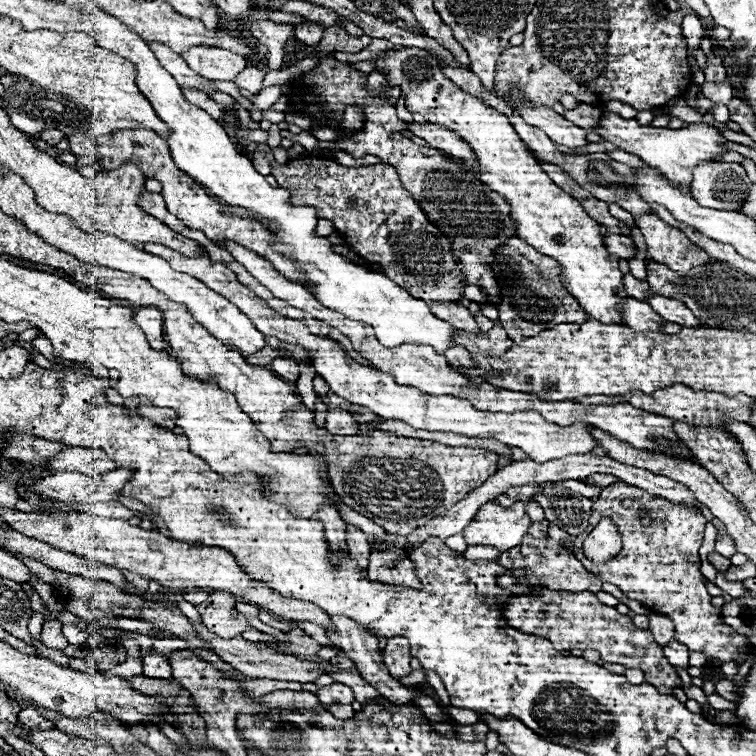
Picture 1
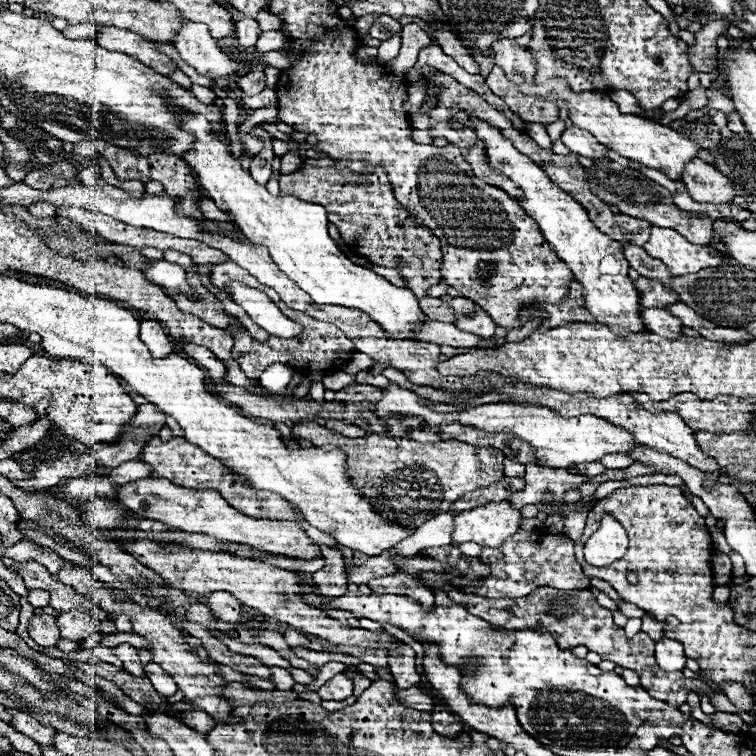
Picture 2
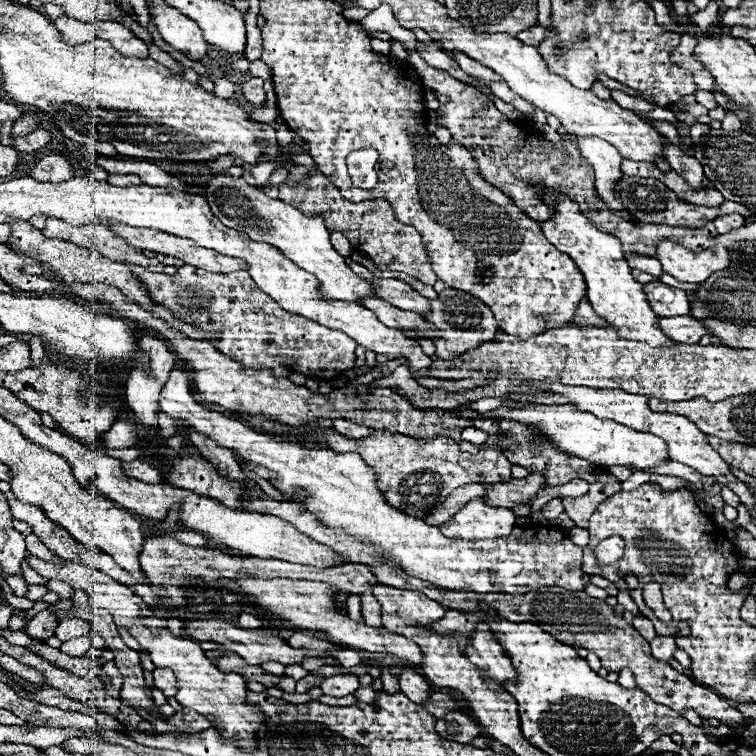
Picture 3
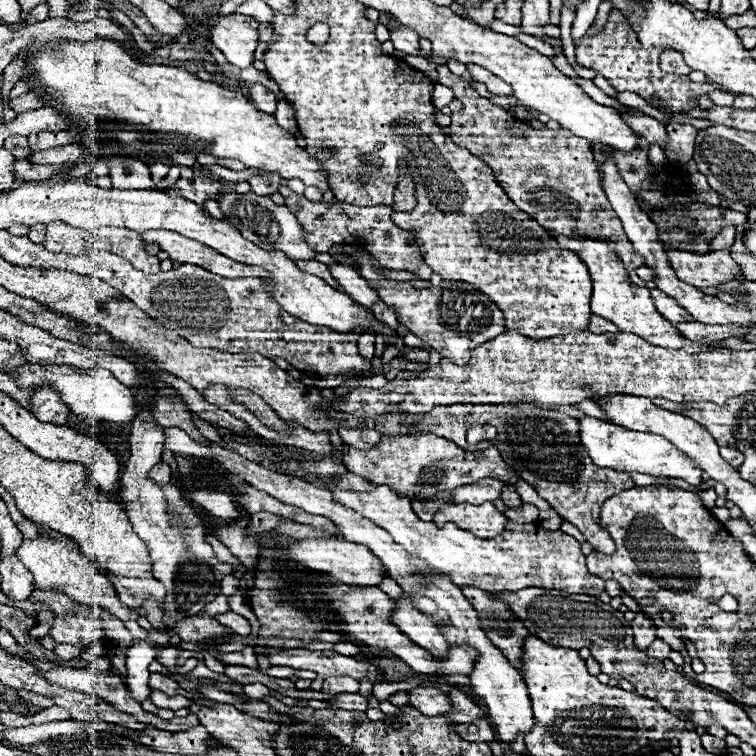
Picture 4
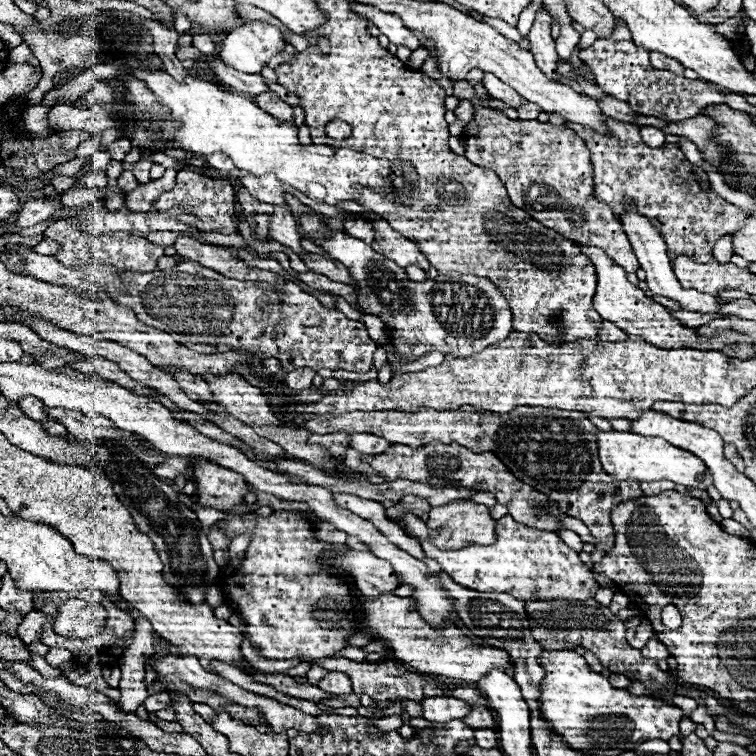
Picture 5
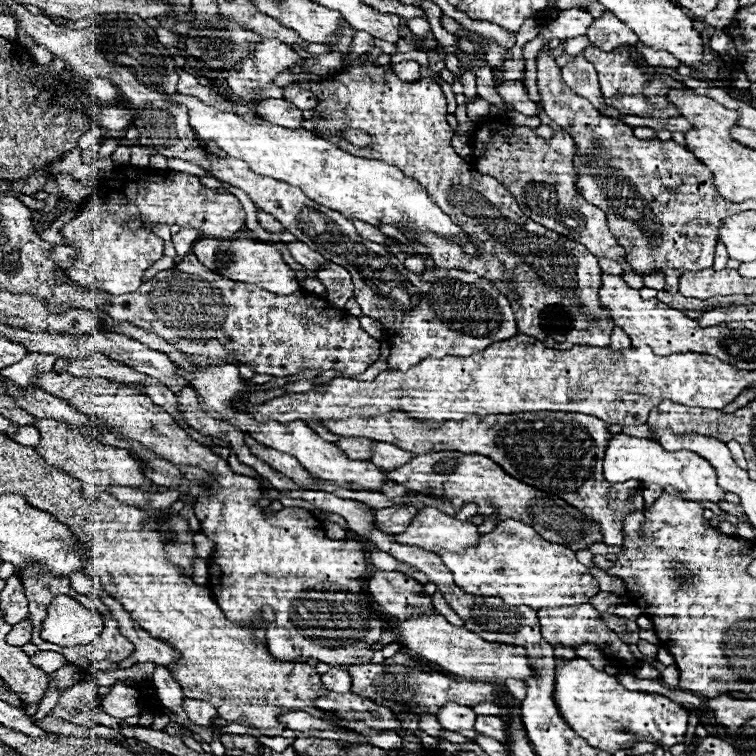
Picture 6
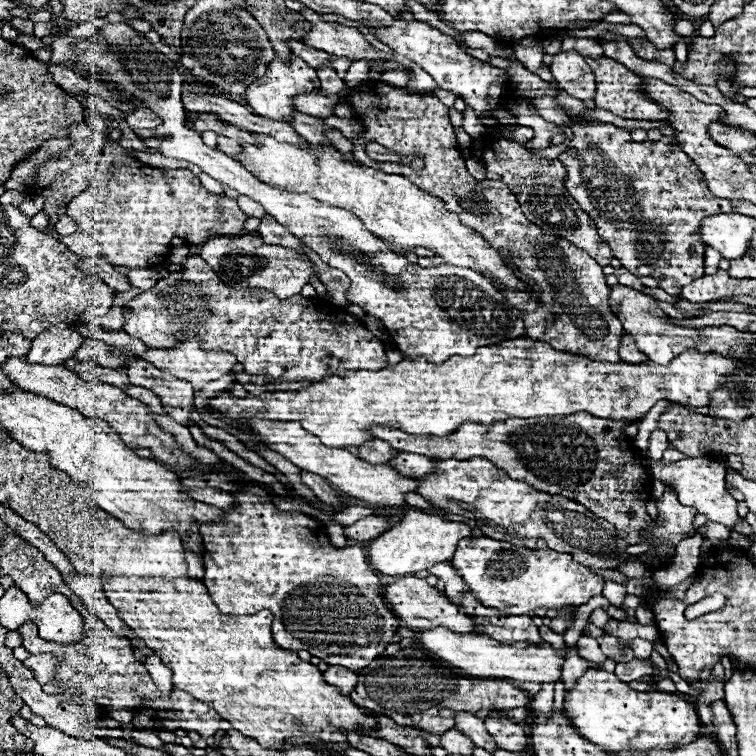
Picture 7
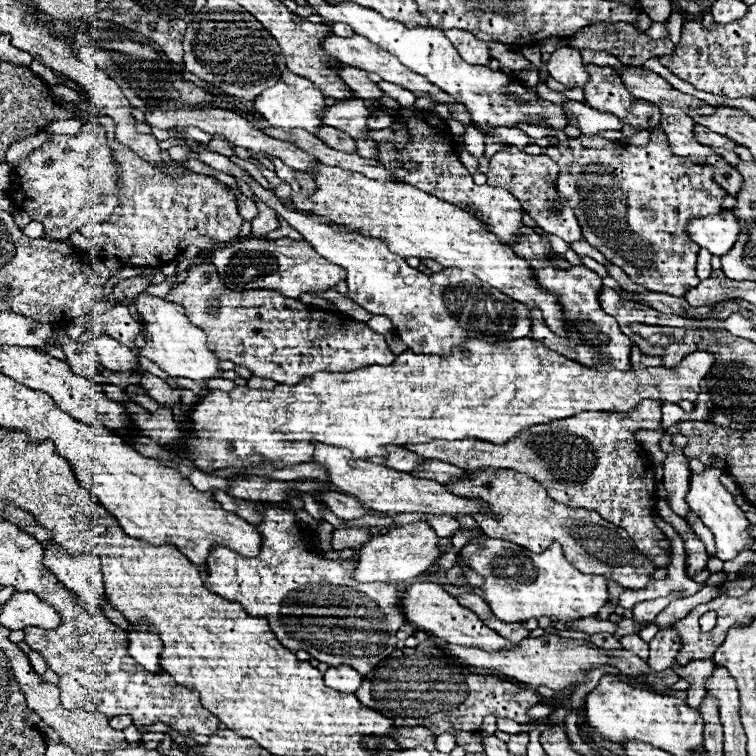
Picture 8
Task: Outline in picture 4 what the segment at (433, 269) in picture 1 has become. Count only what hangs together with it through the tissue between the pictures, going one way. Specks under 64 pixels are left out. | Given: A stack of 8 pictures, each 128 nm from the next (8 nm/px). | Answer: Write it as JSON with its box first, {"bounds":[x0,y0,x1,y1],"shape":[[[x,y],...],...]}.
{"bounds":[286,194,432,280],"shape":[[[290,194],[286,196],[286,206],[292,208],[292,214],[296,220],[300,220],[300,226],[304,232],[308,232],[308,244],[316,248],[316,252],[328,252],[334,244],[360,244],[368,246],[370,254],[388,270],[410,270],[416,272],[422,280],[430,280],[432,270],[428,264],[424,264],[424,258],[420,254],[420,248],[416,244],[416,238],[412,232],[396,228],[392,224],[390,206],[352,206],[346,202],[336,202],[332,206],[326,206],[322,202],[310,202],[304,196]]]}

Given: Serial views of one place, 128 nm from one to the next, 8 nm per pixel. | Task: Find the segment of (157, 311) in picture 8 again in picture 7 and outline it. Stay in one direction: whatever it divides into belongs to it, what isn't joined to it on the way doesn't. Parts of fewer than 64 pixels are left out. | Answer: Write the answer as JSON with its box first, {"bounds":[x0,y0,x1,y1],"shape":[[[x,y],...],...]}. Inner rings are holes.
{"bounds":[142,336,236,390],"shape":[[[190,336],[190,338],[182,338],[180,344],[170,346],[170,348],[154,348],[154,350],[146,350],[142,354],[144,360],[152,362],[158,370],[168,370],[168,374],[172,374],[174,378],[180,380],[188,380],[194,390],[202,390],[204,384],[208,384],[210,380],[216,380],[224,374],[232,372],[232,364],[236,364],[234,356],[228,356],[228,352],[220,352],[220,350],[204,350],[202,348],[202,340],[200,336]],[[194,368],[194,370],[192,370]]]}

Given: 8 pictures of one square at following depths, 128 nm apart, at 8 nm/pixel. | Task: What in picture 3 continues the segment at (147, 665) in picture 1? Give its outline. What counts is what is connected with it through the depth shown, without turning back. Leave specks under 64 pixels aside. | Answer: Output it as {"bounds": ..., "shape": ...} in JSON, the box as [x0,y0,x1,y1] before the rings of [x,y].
{"bounds":[152,668,178,698],"shape":[[[156,668],[156,670],[152,672],[152,676],[154,676],[154,686],[156,686],[158,690],[162,690],[166,698],[176,696],[178,684],[176,684],[176,676],[174,676],[172,670],[168,670],[168,668]]]}

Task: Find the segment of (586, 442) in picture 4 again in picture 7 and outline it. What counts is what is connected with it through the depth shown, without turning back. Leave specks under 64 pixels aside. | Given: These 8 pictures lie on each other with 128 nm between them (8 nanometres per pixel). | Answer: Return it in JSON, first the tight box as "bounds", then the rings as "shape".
{"bounds":[644,458,740,532],"shape":[[[644,458],[644,462],[652,470],[656,480],[662,480],[664,484],[672,486],[678,492],[678,498],[680,498],[682,504],[694,506],[700,514],[704,514],[708,518],[708,522],[724,524],[724,526],[730,528],[730,532],[734,530],[740,516],[738,516],[738,510],[736,510],[738,502],[730,496],[730,492],[724,486],[726,466],[712,462],[708,458],[688,458],[688,460],[680,460],[680,462],[672,462],[672,464],[664,464],[662,460],[652,462],[650,458]]]}

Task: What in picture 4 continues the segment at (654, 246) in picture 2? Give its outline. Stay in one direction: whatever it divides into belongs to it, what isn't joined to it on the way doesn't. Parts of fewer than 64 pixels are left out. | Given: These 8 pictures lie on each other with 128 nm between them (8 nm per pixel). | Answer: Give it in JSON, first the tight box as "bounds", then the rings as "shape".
{"bounds":[668,250,742,288],"shape":[[[668,250],[668,262],[678,274],[678,278],[696,288],[710,288],[724,284],[726,280],[736,280],[742,274],[740,266],[730,258],[730,252],[710,252],[704,256]]]}

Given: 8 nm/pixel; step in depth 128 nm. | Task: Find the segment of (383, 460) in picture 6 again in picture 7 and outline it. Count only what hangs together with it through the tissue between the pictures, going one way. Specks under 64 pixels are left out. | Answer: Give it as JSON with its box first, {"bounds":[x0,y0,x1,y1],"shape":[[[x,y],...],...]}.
{"bounds":[390,452,434,478],"shape":[[[400,452],[398,456],[394,456],[394,460],[390,460],[390,466],[410,478],[422,478],[422,476],[432,474],[432,470],[434,470],[434,462],[428,456],[416,456],[416,454],[408,454],[408,452],[404,452],[404,454]]]}

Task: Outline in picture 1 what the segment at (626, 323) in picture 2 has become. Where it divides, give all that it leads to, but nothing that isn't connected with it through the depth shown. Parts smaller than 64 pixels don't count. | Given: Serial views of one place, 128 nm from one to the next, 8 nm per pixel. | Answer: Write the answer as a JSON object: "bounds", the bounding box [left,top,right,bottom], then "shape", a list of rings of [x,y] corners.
{"bounds":[374,50,628,324],"shape":[[[388,50],[374,58],[374,62],[378,70],[386,72],[388,84],[402,86],[410,112],[422,114],[430,124],[440,124],[458,132],[472,146],[480,164],[480,180],[504,196],[512,206],[518,238],[560,262],[564,268],[562,282],[580,302],[580,306],[592,318],[604,324],[624,324],[622,302],[628,298],[622,284],[624,274],[618,268],[618,258],[610,256],[604,248],[600,224],[584,212],[578,200],[574,200],[548,178],[534,156],[528,154],[514,128],[508,124],[508,118],[500,116],[500,112],[488,108],[474,96],[460,92],[460,88],[456,88],[456,84],[452,84],[452,80],[442,74],[436,58],[426,50]]]}

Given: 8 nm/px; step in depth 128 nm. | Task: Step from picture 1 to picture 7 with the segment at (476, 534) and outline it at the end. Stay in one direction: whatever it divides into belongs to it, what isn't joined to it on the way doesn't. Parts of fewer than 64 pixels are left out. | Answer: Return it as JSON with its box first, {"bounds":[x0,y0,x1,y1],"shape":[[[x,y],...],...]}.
{"bounds":[368,510,472,576],"shape":[[[408,510],[396,526],[372,540],[368,546],[368,564],[374,572],[384,576],[410,576],[426,570],[428,564],[450,560],[458,542],[468,536],[472,536],[472,530],[462,522],[450,522],[438,514]]]}

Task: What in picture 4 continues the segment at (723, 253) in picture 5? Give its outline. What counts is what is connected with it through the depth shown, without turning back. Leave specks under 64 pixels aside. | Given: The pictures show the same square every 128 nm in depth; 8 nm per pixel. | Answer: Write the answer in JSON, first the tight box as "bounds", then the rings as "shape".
{"bounds":[710,228,736,250],"shape":[[[724,228],[724,230],[710,242],[710,248],[712,248],[712,250],[730,250],[732,244],[734,244],[734,234],[736,234],[736,228]]]}

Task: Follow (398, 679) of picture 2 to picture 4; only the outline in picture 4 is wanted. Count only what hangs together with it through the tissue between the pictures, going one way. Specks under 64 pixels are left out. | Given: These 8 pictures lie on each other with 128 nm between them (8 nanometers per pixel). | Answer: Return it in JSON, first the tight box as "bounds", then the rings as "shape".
{"bounds":[408,686,452,716],"shape":[[[418,686],[412,692],[408,692],[410,704],[420,710],[424,716],[444,716],[444,712],[450,712],[452,702],[448,700],[446,694],[442,694],[436,688],[426,688]]]}

